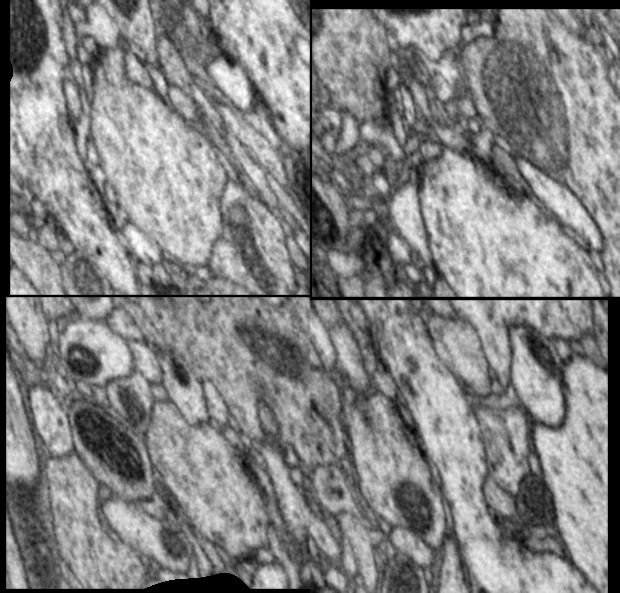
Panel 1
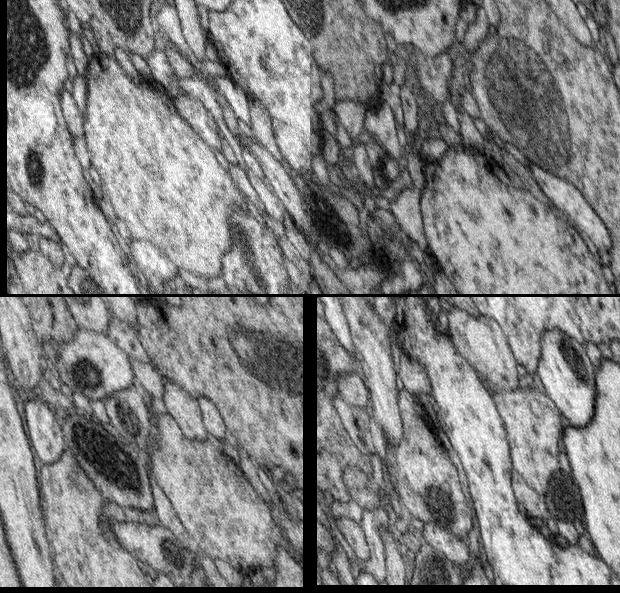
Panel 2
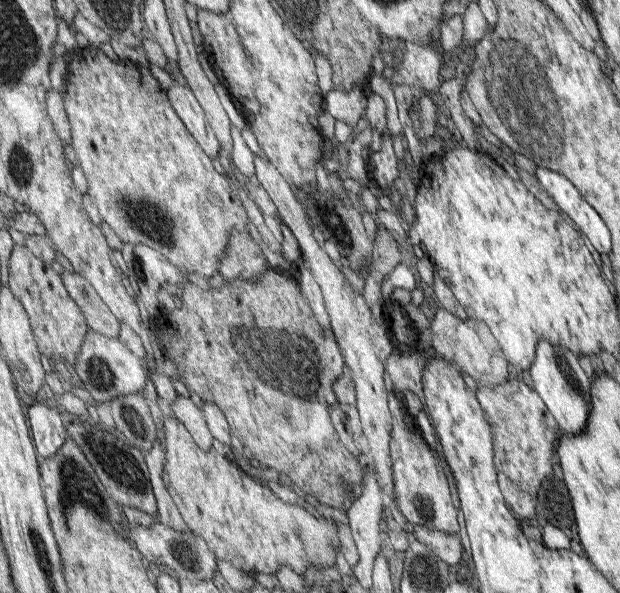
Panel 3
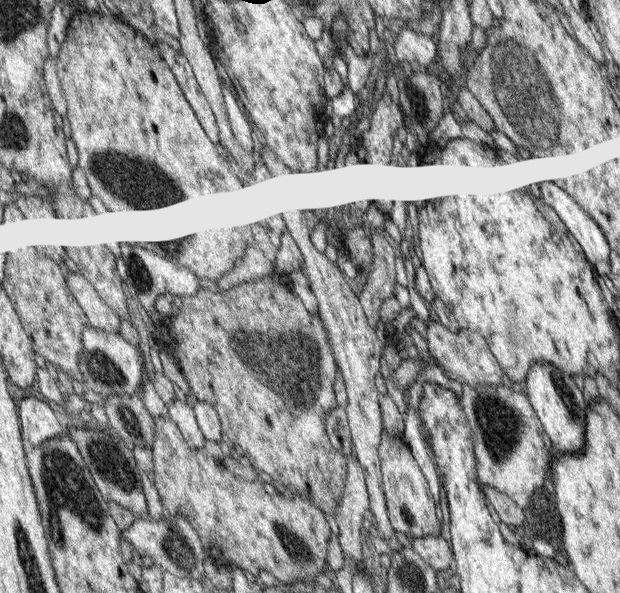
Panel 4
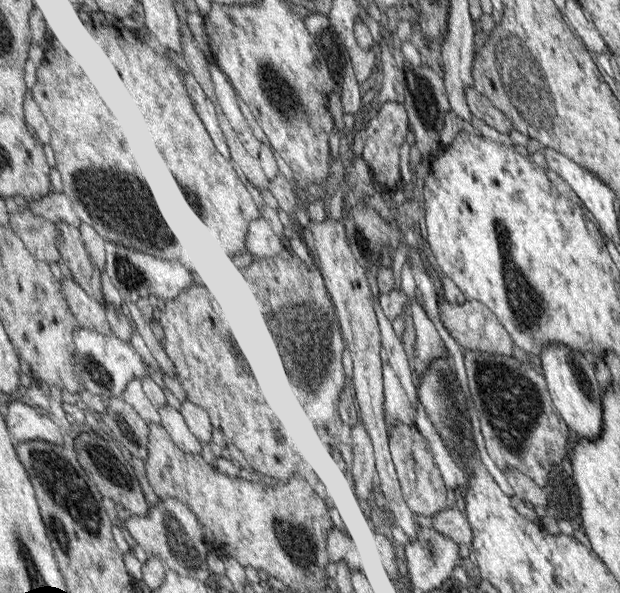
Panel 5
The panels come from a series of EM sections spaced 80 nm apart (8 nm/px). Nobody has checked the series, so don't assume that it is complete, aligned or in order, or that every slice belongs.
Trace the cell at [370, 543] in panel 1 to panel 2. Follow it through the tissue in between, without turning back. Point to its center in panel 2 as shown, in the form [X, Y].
[395, 572]

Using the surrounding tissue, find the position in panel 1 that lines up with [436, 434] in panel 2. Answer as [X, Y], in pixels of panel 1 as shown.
[404, 431]

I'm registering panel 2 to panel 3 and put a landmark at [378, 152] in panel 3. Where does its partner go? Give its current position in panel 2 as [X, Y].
[377, 149]

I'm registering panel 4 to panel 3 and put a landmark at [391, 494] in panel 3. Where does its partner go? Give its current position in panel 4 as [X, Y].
[382, 507]

